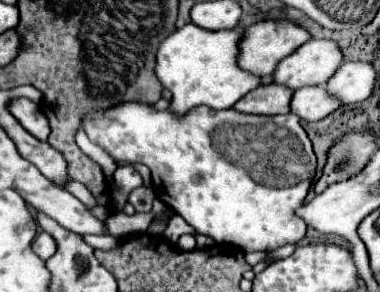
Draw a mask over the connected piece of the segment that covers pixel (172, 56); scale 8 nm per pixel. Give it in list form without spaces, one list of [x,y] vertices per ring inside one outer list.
[[[186,24],[162,40],[156,52],[154,74],[164,86],[164,90],[172,94],[170,98],[172,114],[184,116],[196,106],[208,106],[214,110],[232,108],[242,96],[246,96],[260,84],[258,76],[250,76],[250,72],[242,72],[234,64],[238,56],[238,38],[240,32],[236,28],[210,32],[194,24]]]

